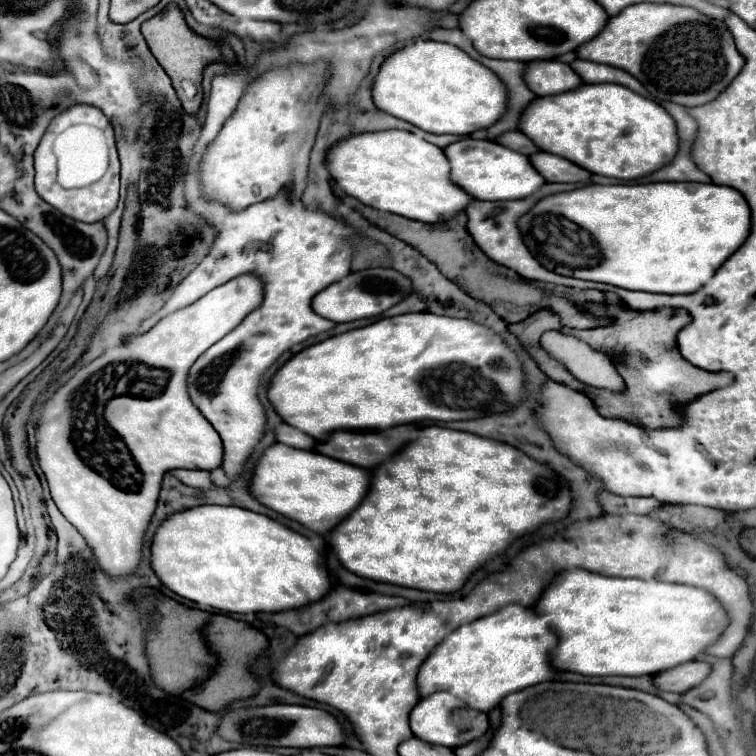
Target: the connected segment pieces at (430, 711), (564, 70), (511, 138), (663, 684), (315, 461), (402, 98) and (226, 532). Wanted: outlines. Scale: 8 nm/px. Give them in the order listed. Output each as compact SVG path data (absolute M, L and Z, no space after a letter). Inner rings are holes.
M432 695L424 697L410 715L410 727L412 733L428 743L444 745L444 747L460 747L464 743L470 743L484 733L462 733L452 723L452 711L454 709L468 707L456 697L442 697L442 701L434 701ZM478 735L478 737L476 737Z
M532 61L526 67L526 83L536 95L558 95L582 85L580 75L560 61Z
M508 131L508 133L500 135L496 141L498 141L498 143L504 143L504 147L512 147L514 151L520 151L522 155L534 155L534 153L540 151L540 149L532 143L532 139L528 139L528 137L526 137L524 133L520 133L520 131Z
M692 661L684 663L680 667L674 667L672 671L662 671L658 677L654 677L656 687L664 691L674 691L674 693L686 693L700 685L708 675L712 667L710 663L704 661Z
M274 443L260 457L254 477L252 495L268 509L290 517L320 537L328 537L330 531L344 521L364 499L370 487L370 471L336 461L316 451L294 449L284 443Z
M422 39L382 63L372 97L378 109L398 119L430 133L450 135L470 135L478 129L488 129L508 109L508 91L504 91L504 83L494 71L488 71L454 45Z
M200 505L170 515L154 535L152 569L176 595L222 613L300 609L332 589L326 561L308 537L240 507Z

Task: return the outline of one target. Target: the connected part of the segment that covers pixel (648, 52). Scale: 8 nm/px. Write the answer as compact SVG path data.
M636 3L626 7L622 13L608 19L608 27L604 27L592 43L584 43L584 47L580 47L578 57L624 69L646 87L652 99L674 101L684 107L698 107L714 101L744 67L744 57L738 53L734 37L724 21L706 17L692 7L670 3Z

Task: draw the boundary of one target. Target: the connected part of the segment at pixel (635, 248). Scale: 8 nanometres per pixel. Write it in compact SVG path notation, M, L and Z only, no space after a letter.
M644 183L644 185L586 185L568 193L556 193L536 203L520 217L520 231L532 255L550 271L600 281L632 291L692 293L698 291L718 267L732 255L752 227L750 207L744 195L732 187L714 183Z

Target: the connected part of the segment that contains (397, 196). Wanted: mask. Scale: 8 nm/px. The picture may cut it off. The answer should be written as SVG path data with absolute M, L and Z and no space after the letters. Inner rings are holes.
M410 131L362 133L344 139L330 149L328 171L348 195L364 205L422 223L444 223L472 203L472 195L450 179L444 151Z

